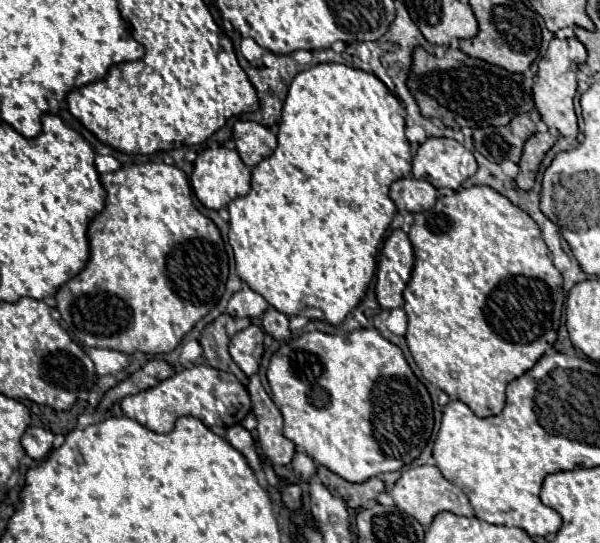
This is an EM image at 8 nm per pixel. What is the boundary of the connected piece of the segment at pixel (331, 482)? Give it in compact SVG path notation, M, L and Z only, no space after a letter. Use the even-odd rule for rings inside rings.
M323 465L317 467L317 475L319 475L321 483L335 497L341 497L347 503L347 507L353 507L353 509L365 507L367 501L373 501L381 491L385 491L385 485L379 477L371 477L365 483L351 483L351 481L345 481L343 477L335 475L333 471L329 471Z

